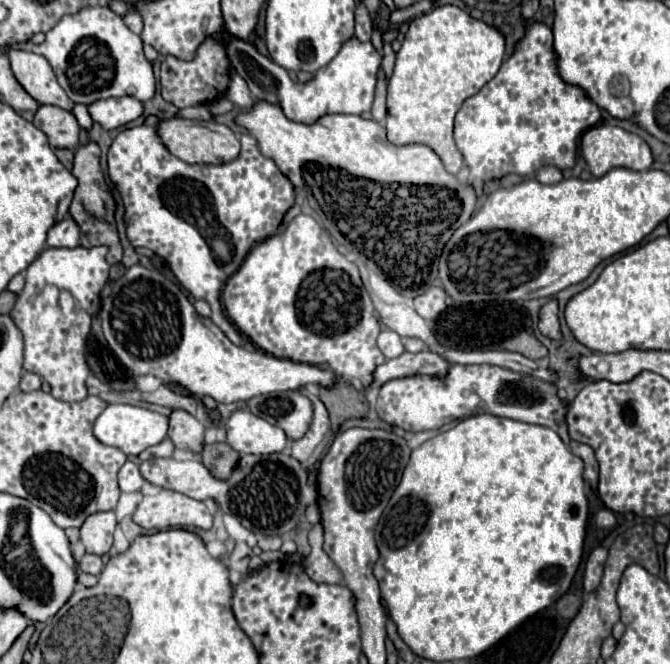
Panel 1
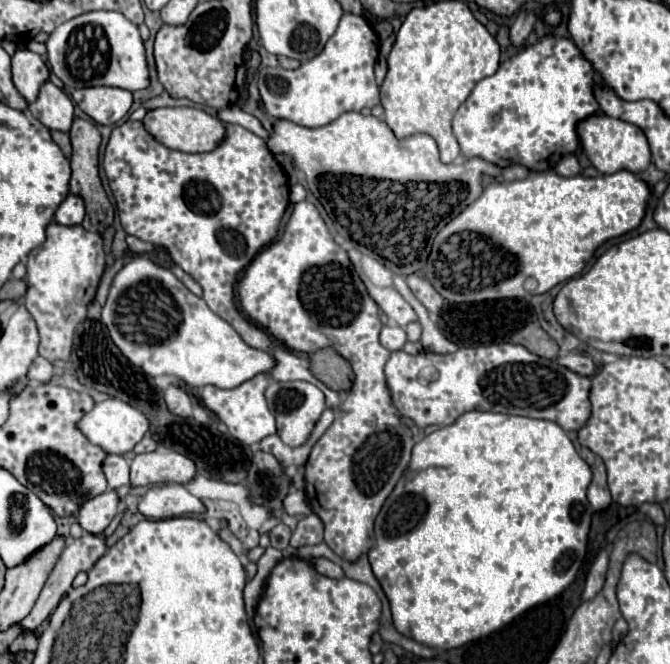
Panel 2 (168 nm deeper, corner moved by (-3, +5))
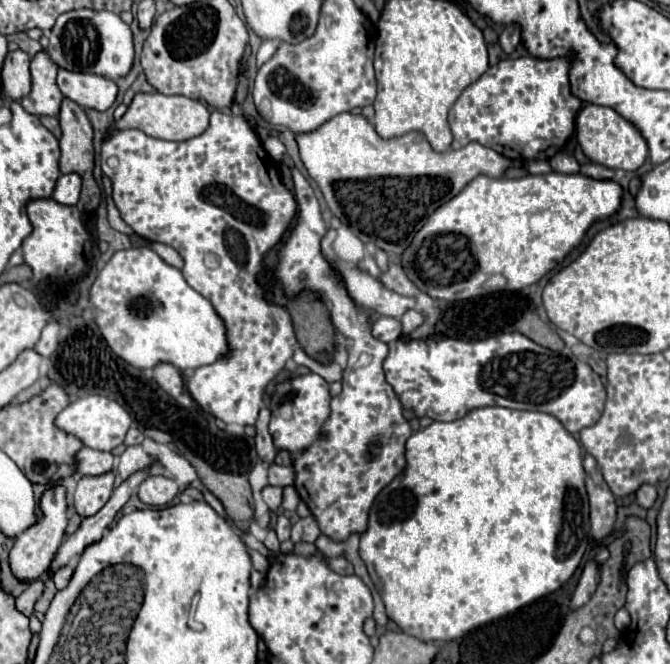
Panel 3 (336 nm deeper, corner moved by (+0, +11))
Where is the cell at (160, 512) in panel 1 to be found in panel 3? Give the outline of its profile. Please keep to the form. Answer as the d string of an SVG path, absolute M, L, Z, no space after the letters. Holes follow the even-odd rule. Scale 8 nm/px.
M151 475L149 479L145 479L139 485L137 495L147 505L163 507L163 505L167 505L167 503L171 503L175 499L177 491L179 491L179 487L177 487L177 483L173 479L167 479L167 477L161 477L161 475L157 475L157 477Z

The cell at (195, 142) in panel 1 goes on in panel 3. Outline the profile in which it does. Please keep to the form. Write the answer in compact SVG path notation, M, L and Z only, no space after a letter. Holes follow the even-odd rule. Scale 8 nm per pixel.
M137 93L127 107L127 113L115 123L115 129L141 129L143 133L167 141L185 141L201 135L209 125L207 107L183 95L163 95L163 93Z

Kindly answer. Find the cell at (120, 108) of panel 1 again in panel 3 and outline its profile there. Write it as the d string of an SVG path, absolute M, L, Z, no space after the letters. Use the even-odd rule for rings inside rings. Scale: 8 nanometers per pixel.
M59 69L57 87L65 97L73 99L81 107L97 111L109 109L117 97L115 81L93 73L71 73L67 69Z

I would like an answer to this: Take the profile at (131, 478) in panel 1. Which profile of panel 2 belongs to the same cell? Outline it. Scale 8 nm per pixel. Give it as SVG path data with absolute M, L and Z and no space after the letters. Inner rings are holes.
M108 455L104 461L104 473L110 489L130 485L130 463L122 455Z

